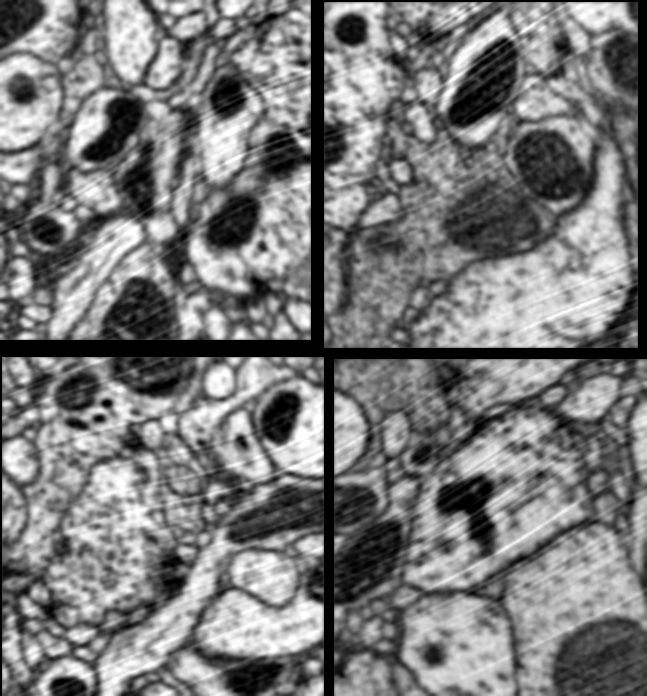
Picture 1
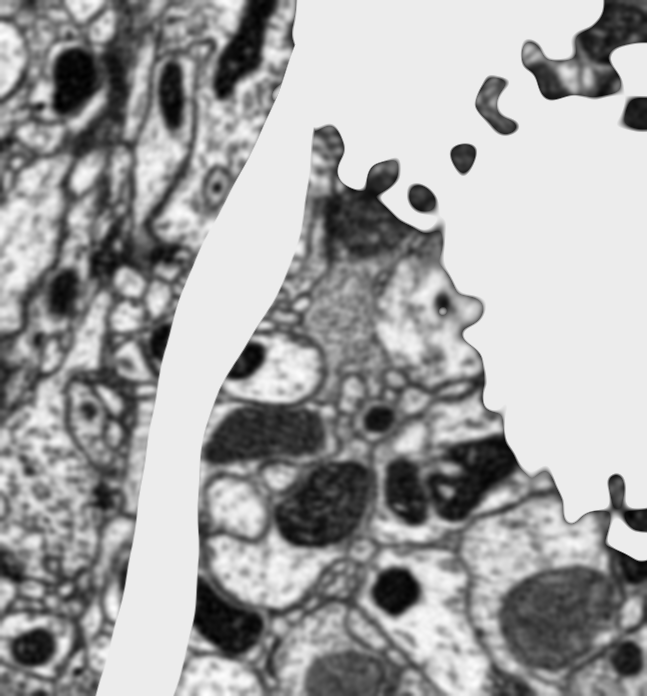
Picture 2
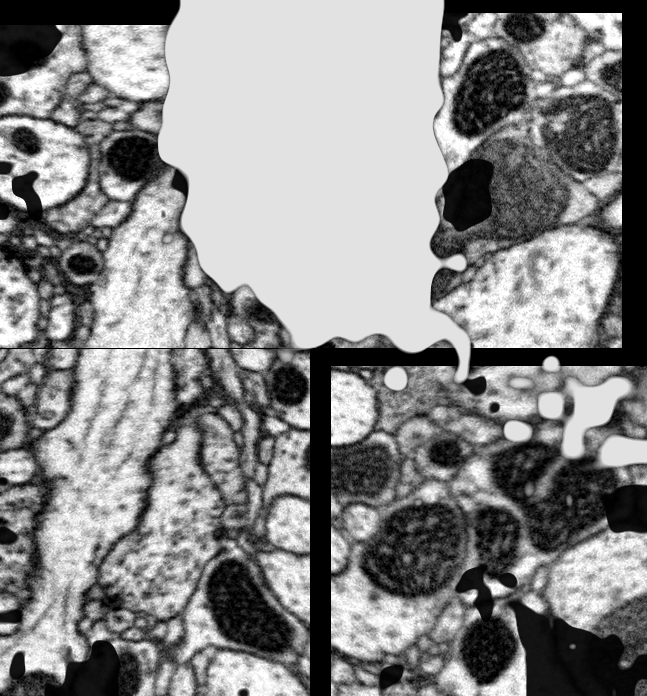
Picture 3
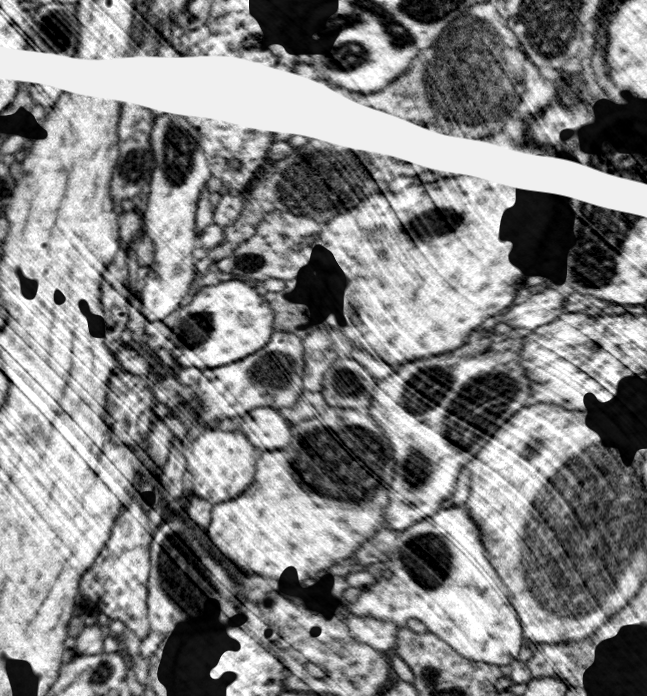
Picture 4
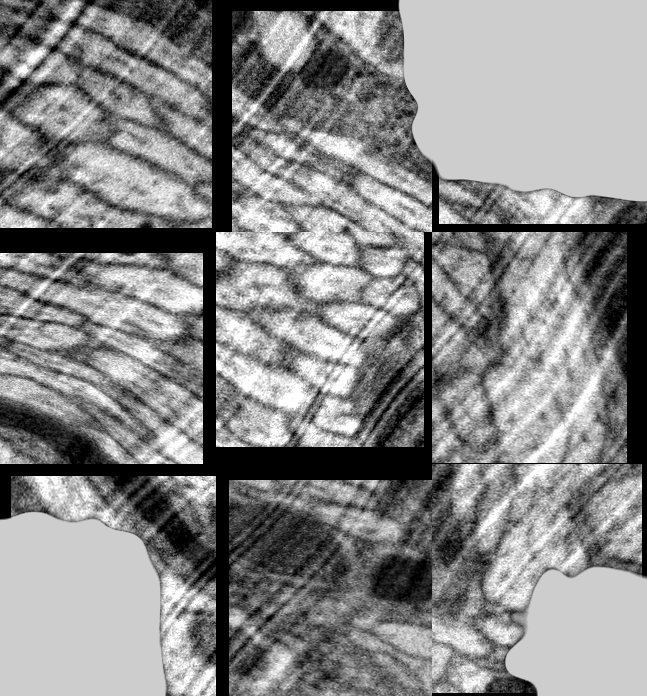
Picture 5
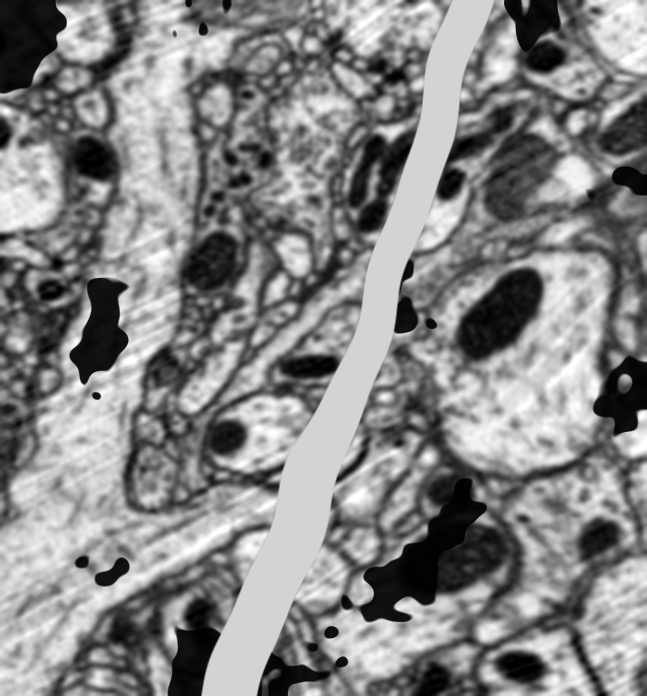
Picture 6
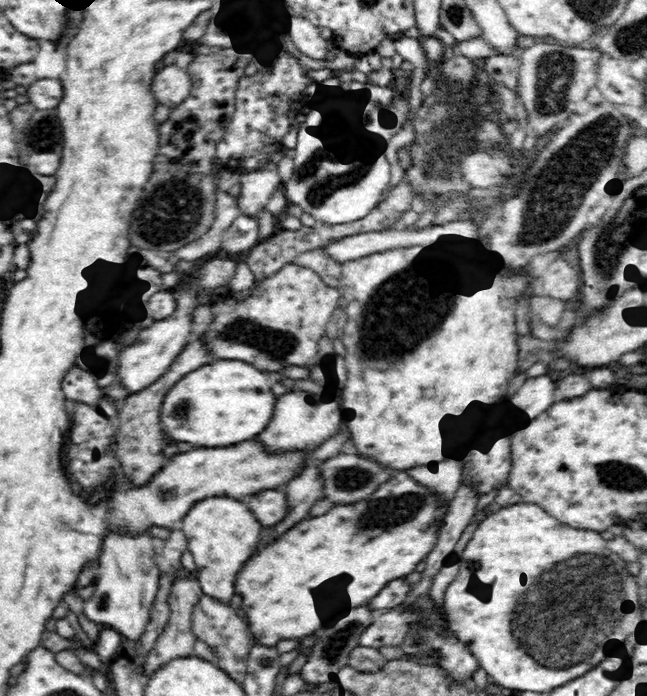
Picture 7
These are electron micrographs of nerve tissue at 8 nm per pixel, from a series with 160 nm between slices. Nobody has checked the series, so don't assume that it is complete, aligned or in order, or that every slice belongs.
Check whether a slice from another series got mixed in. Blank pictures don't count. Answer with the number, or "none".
5

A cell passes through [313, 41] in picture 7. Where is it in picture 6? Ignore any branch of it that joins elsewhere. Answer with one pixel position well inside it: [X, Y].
[346, 75]

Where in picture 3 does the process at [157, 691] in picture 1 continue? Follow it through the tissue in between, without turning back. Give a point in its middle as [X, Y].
[183, 688]

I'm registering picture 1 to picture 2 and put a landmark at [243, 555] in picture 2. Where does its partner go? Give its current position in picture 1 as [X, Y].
[261, 609]

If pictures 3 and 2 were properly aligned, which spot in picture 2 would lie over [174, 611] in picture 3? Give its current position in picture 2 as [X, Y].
[84, 590]

